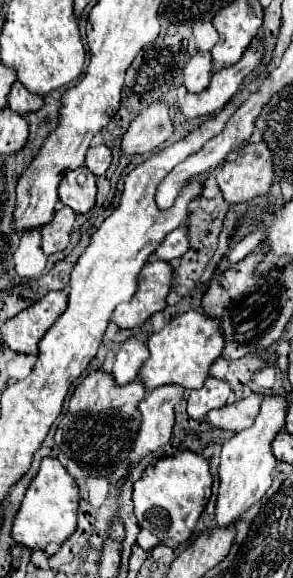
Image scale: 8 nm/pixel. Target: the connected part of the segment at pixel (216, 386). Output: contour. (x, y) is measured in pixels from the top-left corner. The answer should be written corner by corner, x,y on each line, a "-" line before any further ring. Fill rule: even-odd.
207,378
203,388
191,390
189,400
187,400
187,414
195,420
203,420
209,410
225,406
227,398
231,396
233,388
219,378

